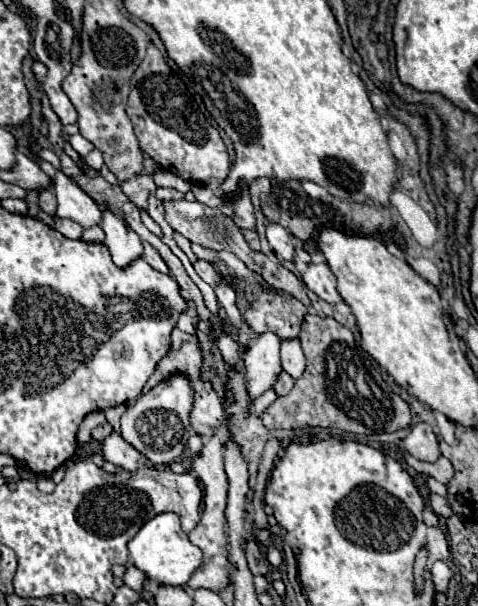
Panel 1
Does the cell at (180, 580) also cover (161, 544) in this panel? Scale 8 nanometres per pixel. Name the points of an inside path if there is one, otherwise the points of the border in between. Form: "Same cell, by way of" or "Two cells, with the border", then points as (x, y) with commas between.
Same cell, by way of (179, 561), (168, 555)

